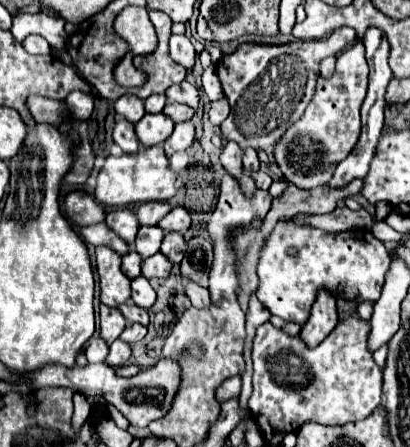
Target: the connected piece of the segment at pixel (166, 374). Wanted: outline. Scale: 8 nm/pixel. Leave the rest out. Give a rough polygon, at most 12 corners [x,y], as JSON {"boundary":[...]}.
{"boundary":[[179,359],[135,377],[107,363],[45,365],[33,387],[101,395],[131,425],[165,417],[181,385]]}

